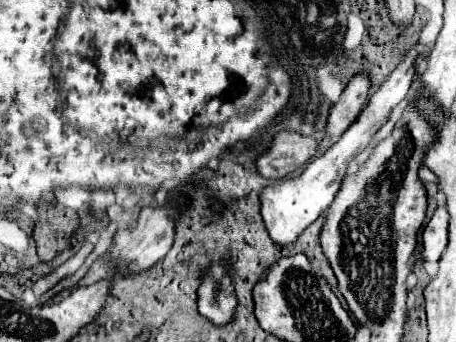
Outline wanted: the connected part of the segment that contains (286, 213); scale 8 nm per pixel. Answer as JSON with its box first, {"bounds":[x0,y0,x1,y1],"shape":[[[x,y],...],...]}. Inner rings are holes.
{"bounds":[260,42,424,246],"shape":[[[420,42],[406,52],[404,60],[396,66],[396,70],[392,74],[388,74],[386,80],[380,84],[380,88],[372,94],[372,98],[364,106],[362,114],[358,116],[358,120],[344,132],[344,136],[328,152],[324,152],[316,160],[312,160],[306,166],[306,170],[302,172],[302,176],[292,178],[292,180],[284,180],[284,182],[278,182],[274,186],[264,188],[264,192],[260,196],[260,200],[262,200],[262,218],[264,218],[268,234],[272,236],[274,242],[278,242],[282,246],[296,242],[296,238],[304,232],[304,228],[310,226],[320,216],[320,212],[324,212],[332,204],[332,200],[334,200],[334,196],[336,196],[336,192],[338,192],[338,188],[342,184],[342,178],[344,178],[344,174],[348,170],[348,164],[360,152],[366,150],[370,140],[390,120],[392,110],[400,102],[406,100],[408,90],[410,90],[410,86],[412,86],[412,82],[416,78],[414,62],[422,54],[424,54],[424,46]]]}

